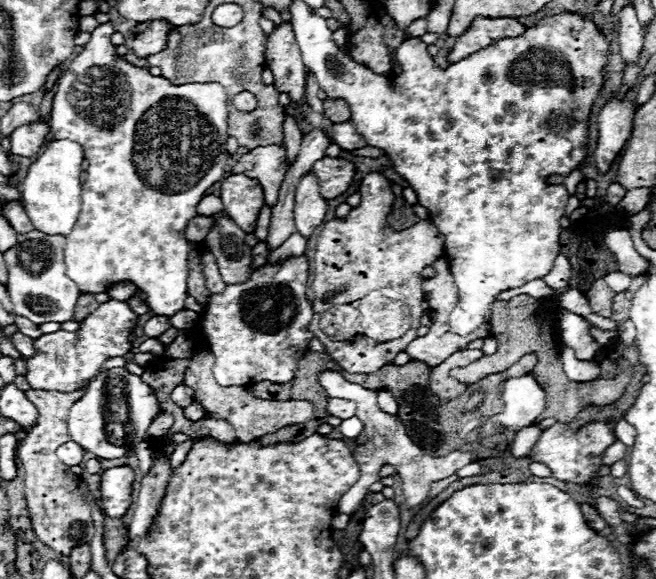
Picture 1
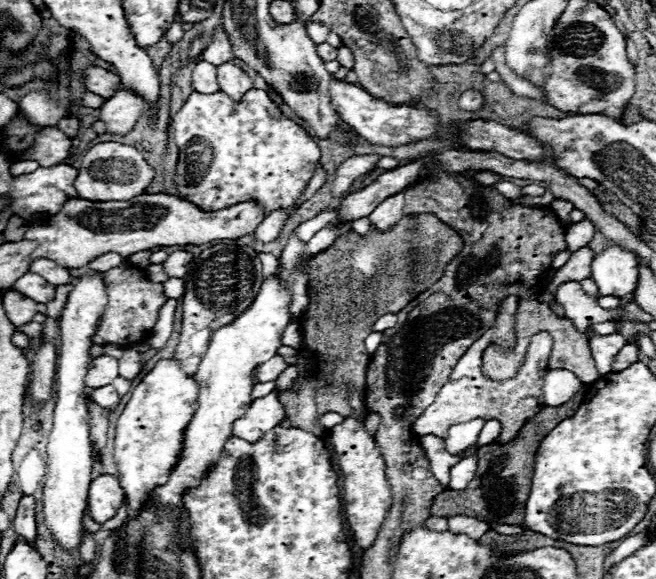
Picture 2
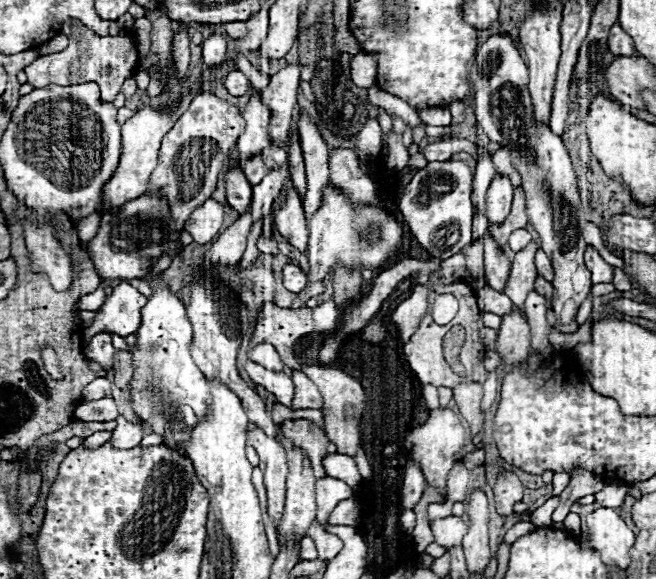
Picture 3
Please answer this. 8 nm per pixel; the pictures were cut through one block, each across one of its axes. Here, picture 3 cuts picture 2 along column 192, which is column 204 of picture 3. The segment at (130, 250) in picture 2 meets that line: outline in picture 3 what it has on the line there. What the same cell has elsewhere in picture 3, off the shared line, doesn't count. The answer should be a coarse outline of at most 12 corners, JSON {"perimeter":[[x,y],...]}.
{"perimeter":[[210,198],[190,214],[184,230],[194,242],[218,236],[224,206]]}

